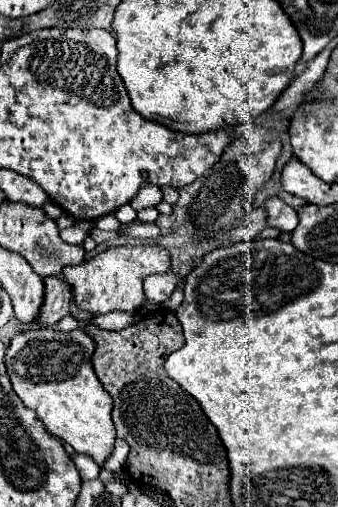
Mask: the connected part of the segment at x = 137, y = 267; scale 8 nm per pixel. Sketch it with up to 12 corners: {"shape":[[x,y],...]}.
{"shape":[[118,246],[66,266],[92,316],[154,312],[144,278],[170,270],[168,250]]}

